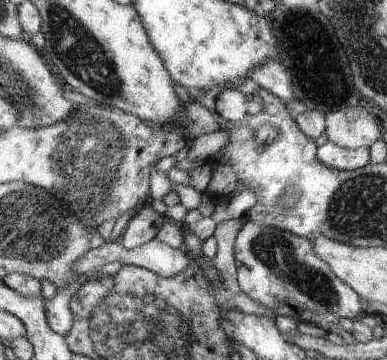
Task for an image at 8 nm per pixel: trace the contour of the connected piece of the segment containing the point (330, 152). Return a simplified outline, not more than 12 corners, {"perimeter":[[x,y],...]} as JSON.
{"perimeter":[[329,140],[315,149],[324,165],[352,171],[369,164],[369,150]]}

